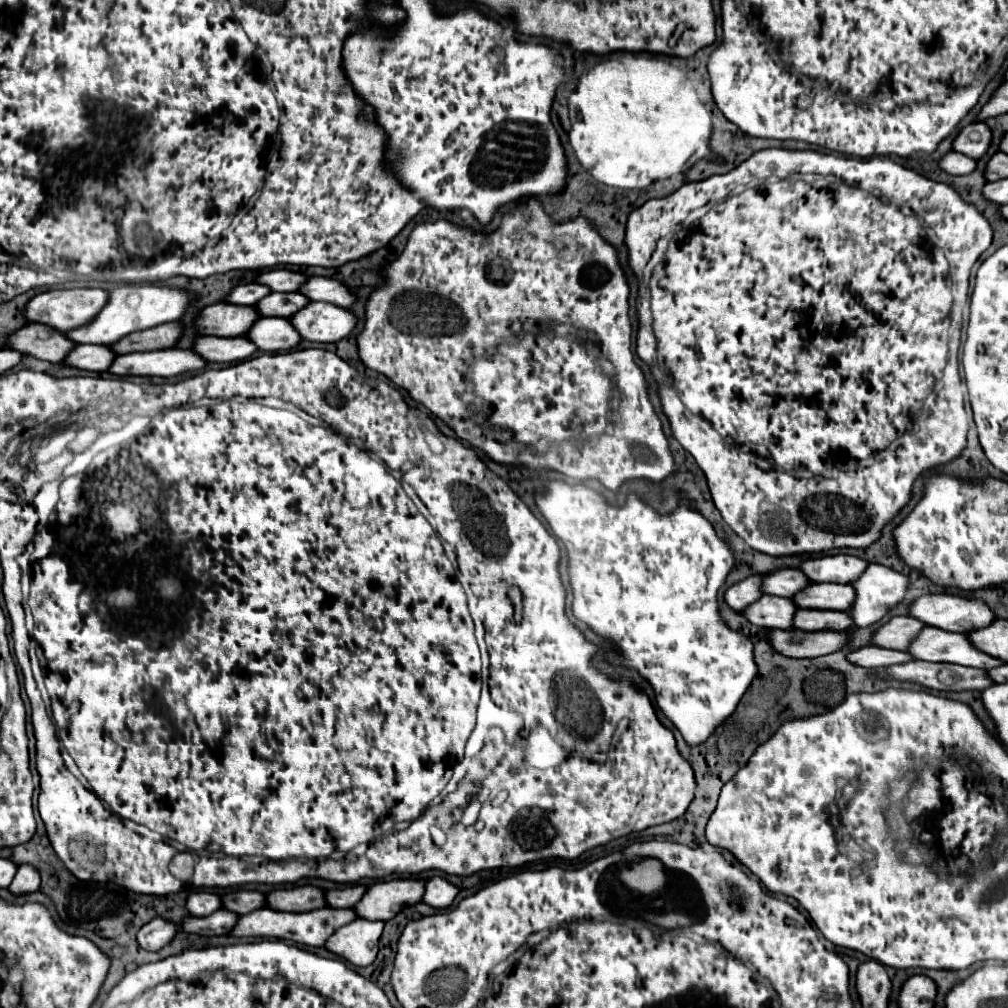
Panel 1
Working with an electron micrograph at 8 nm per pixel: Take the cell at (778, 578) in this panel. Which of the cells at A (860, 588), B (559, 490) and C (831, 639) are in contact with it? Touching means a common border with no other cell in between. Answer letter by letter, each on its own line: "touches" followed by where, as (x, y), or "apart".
A: apart
B: apart
C: apart

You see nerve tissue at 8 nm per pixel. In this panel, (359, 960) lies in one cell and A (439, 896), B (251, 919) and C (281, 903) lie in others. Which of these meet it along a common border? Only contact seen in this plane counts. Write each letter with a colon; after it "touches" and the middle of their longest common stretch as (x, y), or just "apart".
A: apart
B: touches (339, 928)
C: apart

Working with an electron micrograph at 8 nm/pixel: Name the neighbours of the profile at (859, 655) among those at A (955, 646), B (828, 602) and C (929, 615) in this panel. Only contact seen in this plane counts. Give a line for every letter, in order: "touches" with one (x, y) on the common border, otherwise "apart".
A: touches (908, 653)
B: apart
C: apart

